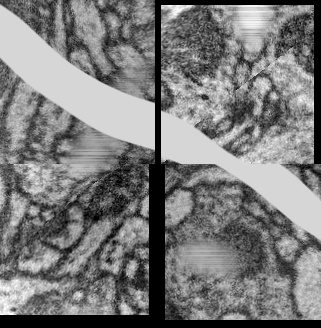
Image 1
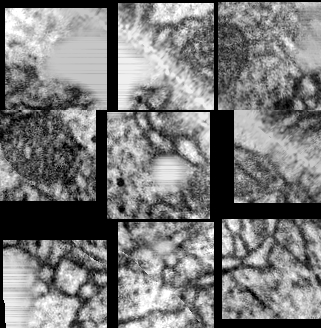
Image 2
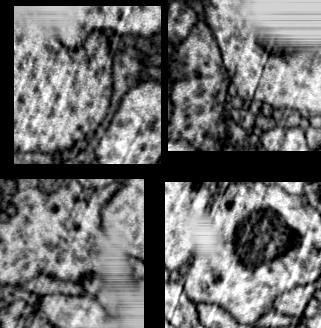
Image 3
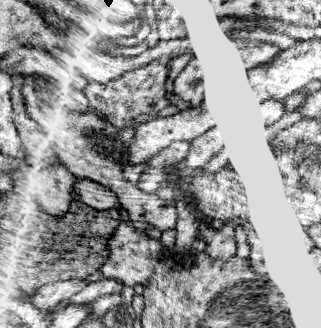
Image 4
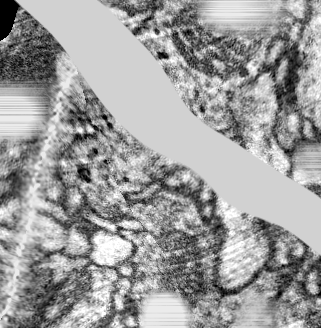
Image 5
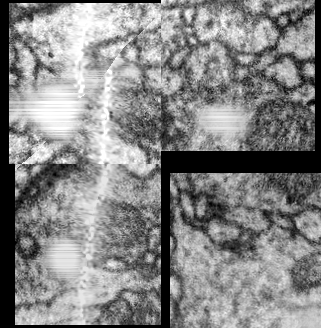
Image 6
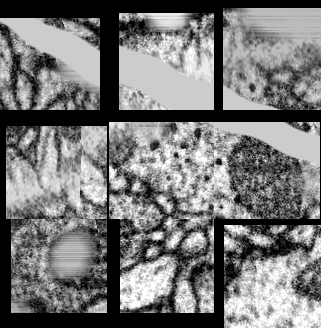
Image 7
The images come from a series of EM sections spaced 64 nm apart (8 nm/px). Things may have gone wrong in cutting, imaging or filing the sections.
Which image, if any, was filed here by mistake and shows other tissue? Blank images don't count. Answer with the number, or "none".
3

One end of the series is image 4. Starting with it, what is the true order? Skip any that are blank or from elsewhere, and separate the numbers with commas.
4, 1, 6, 2, 7, 5

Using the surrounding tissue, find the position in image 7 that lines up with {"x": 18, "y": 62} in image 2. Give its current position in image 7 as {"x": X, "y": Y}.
{"x": 293, "y": 302}

